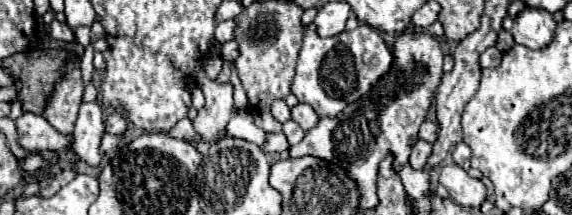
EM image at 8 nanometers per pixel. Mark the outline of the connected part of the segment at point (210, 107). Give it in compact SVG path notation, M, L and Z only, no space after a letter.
M195 66L195 78L205 94L205 106L193 120L193 128L201 142L213 142L217 134L223 132L231 112L233 112L233 86L215 84L205 76L201 66Z

